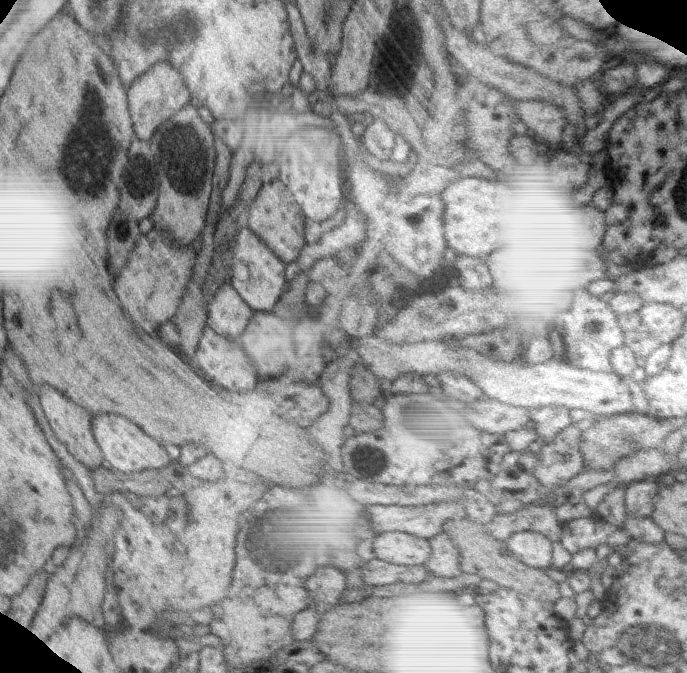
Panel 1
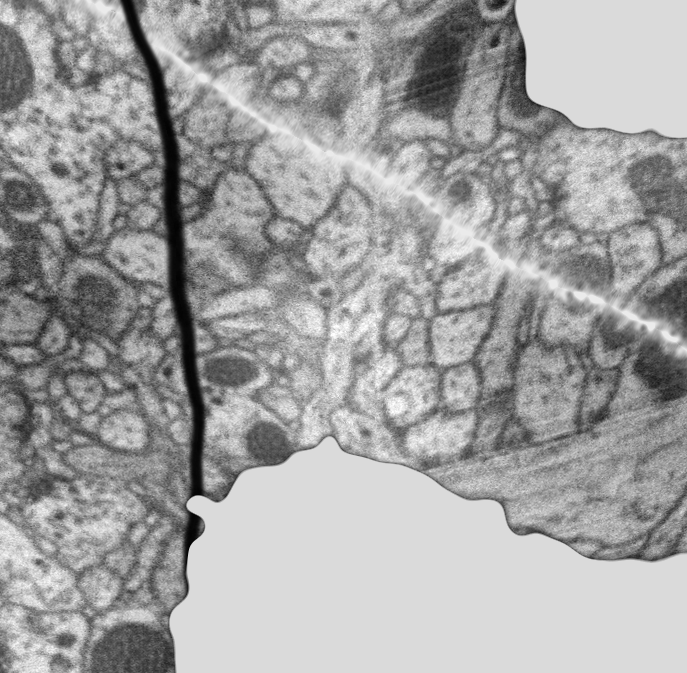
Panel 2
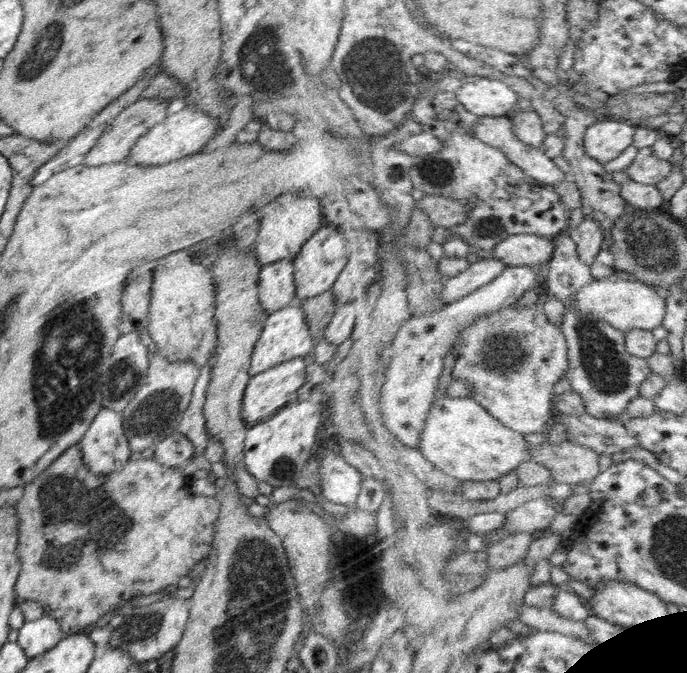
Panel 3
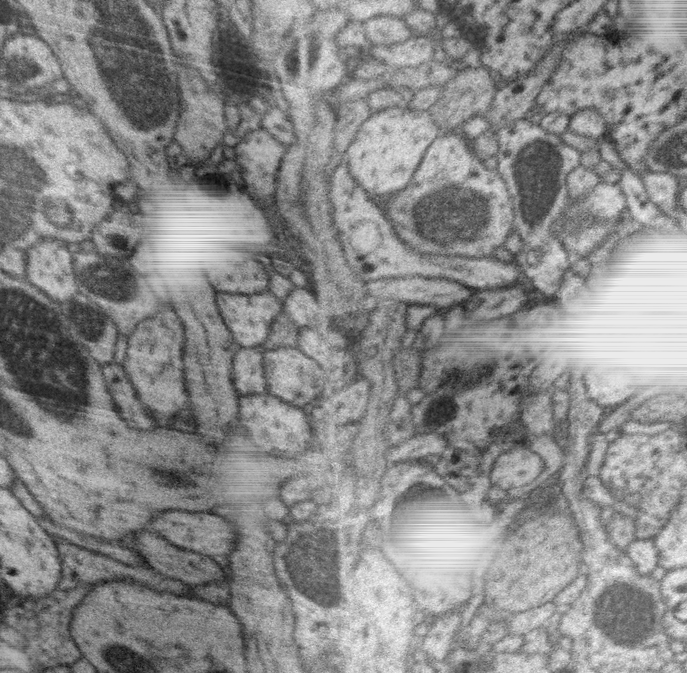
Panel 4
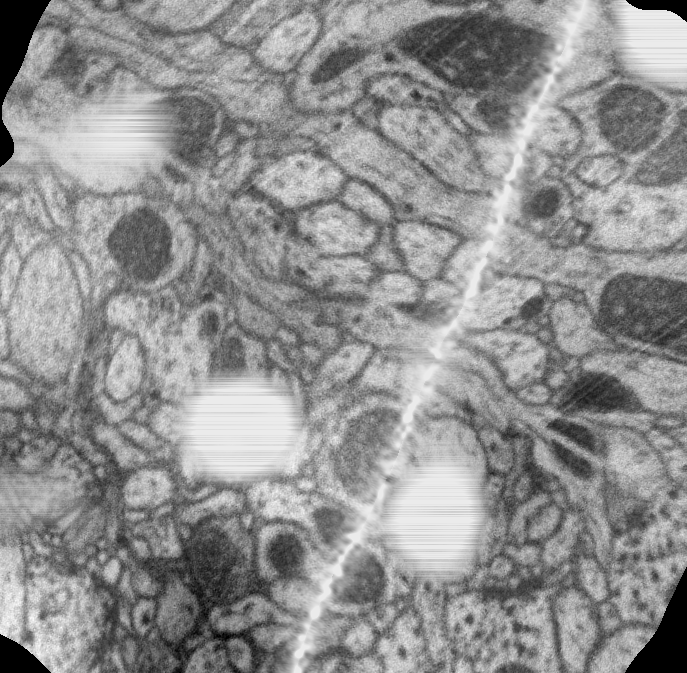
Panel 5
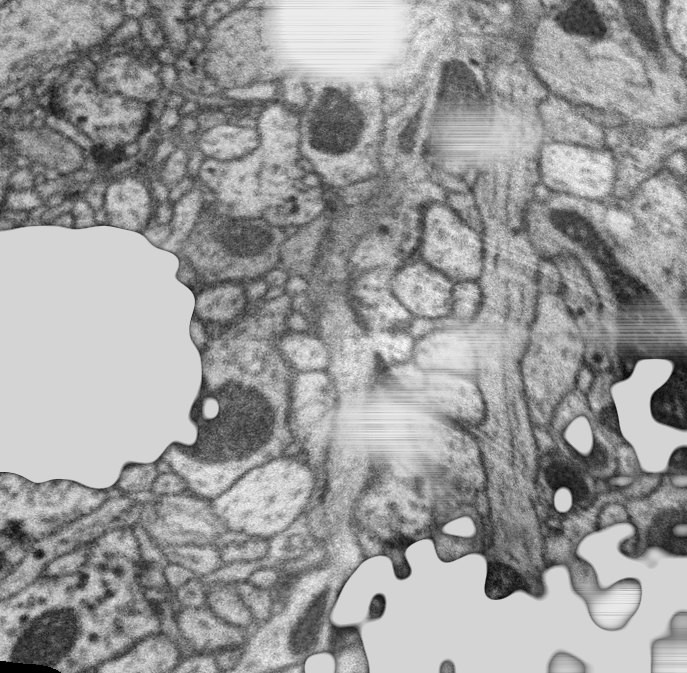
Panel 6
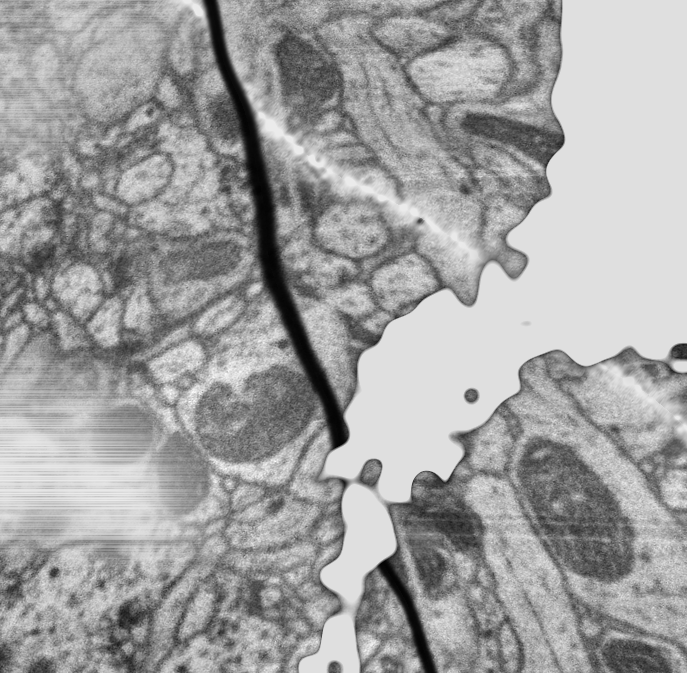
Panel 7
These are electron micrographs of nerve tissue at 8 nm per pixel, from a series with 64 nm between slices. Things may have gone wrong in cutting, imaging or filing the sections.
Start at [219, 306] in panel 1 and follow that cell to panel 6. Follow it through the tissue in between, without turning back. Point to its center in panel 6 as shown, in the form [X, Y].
[470, 296]

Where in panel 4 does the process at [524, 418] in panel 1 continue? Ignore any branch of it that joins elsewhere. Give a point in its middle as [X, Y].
[494, 304]

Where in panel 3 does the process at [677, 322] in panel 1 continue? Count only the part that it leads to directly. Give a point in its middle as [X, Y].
[676, 397]

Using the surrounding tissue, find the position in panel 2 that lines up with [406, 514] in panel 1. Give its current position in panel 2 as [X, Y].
[209, 471]

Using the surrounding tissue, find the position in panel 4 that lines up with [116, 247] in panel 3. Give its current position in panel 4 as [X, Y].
[119, 442]

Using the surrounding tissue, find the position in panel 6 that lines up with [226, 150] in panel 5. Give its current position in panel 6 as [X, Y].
[448, 169]

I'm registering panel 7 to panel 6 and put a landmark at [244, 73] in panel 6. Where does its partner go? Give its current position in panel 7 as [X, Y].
[119, 109]

